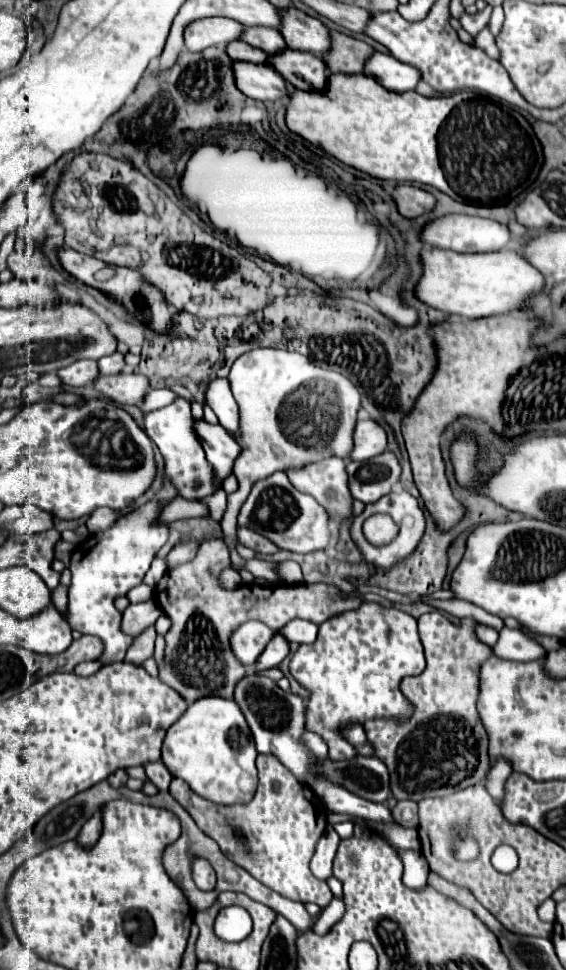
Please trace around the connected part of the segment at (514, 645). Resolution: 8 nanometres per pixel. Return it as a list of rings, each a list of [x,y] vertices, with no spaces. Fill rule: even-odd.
[[[502,628],[500,630],[500,638],[494,644],[494,654],[504,658],[504,660],[516,660],[516,662],[530,662],[530,660],[538,660],[546,654],[546,650],[530,640],[526,634],[522,634],[520,630],[512,630],[512,628]]]

